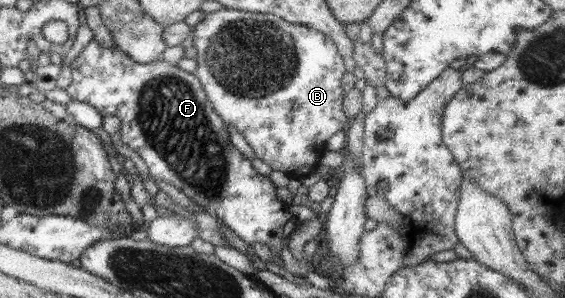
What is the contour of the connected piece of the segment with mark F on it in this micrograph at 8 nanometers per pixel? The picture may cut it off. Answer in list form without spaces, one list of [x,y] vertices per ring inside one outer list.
[[[96,40],[90,41],[80,55],[70,63],[72,83],[65,89],[72,100],[88,103],[100,115],[112,115],[121,121],[118,136],[122,143],[138,152],[148,167],[148,173],[155,182],[165,181],[183,191],[189,199],[202,206],[210,215],[223,221],[243,239],[250,243],[263,243],[274,254],[280,254],[298,223],[290,213],[288,205],[278,198],[277,187],[260,175],[251,161],[229,140],[227,123],[216,114],[201,82],[192,74],[170,65],[164,60],[150,64],[138,64],[130,55],[122,52],[118,45],[106,48]]]

